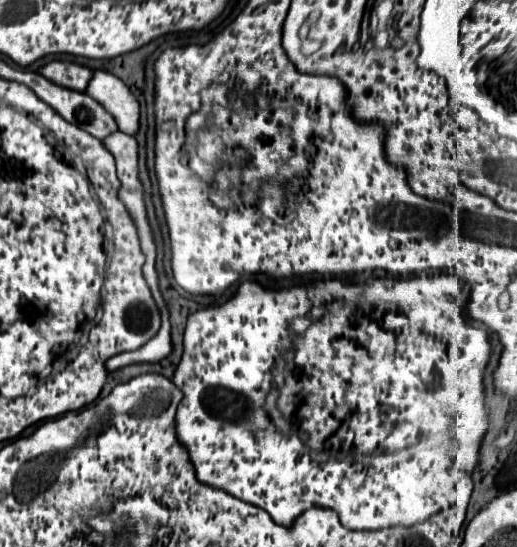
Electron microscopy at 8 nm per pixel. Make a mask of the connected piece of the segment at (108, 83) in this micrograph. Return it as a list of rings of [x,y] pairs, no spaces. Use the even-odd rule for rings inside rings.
[[[97,70],[87,86],[87,94],[91,94],[99,104],[111,112],[119,124],[119,130],[125,134],[135,134],[139,130],[141,108],[135,94],[113,74]]]

